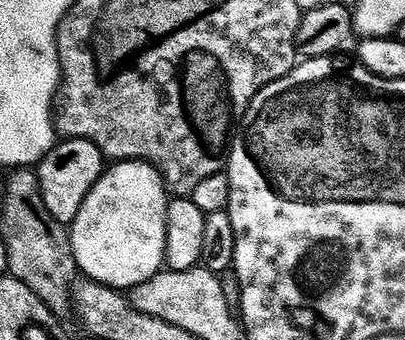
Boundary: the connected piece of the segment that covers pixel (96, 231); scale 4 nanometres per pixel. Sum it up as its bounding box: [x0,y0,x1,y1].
[71,161,170,291]

